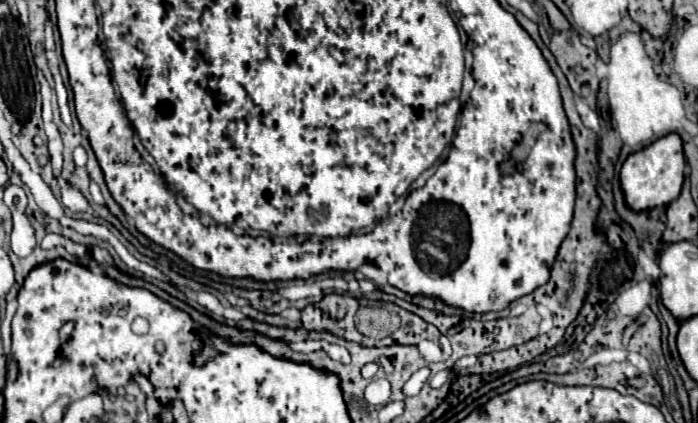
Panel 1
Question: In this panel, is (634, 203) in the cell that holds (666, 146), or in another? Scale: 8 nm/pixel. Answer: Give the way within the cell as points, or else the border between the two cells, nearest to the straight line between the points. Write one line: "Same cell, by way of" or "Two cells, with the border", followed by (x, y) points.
Same cell, by way of (651, 177)

